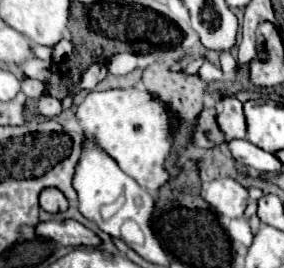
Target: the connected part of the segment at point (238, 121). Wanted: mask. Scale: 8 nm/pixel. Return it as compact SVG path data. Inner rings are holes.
M225 97L219 101L219 115L217 115L217 123L221 127L221 131L225 133L227 139L245 139L247 137L247 121L245 121L245 115L243 115L243 103L235 97Z

